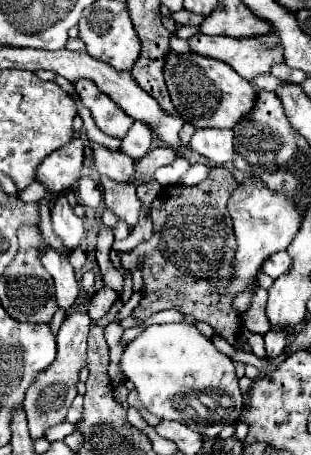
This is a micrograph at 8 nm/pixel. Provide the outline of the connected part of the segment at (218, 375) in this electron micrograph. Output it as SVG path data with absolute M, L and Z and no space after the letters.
M193 324L147 326L125 346L119 368L135 384L141 404L151 414L181 422L207 438L215 438L225 424L233 424L241 414L243 398L233 360L221 354Z

